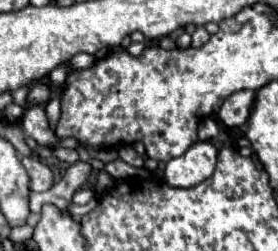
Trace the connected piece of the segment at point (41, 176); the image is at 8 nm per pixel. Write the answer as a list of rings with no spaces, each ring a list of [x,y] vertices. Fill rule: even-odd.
[[[21,157],[21,163],[27,169],[31,191],[47,191],[53,185],[53,173],[49,171],[47,165],[33,157]]]

